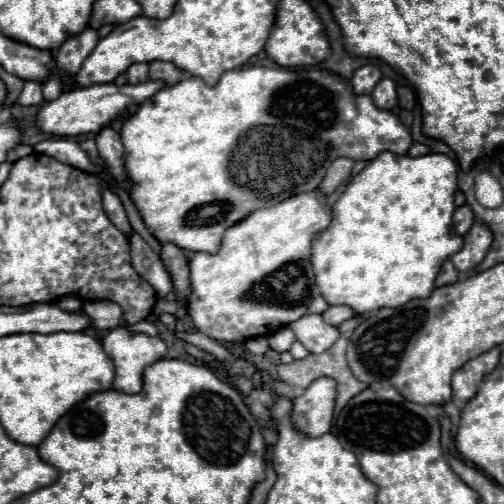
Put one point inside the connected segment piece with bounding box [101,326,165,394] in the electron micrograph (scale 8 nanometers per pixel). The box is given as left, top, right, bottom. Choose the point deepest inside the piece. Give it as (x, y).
(130, 351)

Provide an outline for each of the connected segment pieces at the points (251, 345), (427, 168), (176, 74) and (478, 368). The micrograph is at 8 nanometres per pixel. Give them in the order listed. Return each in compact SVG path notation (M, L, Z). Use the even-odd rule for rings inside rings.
M263 336L251 338L251 340L247 340L247 350L249 350L251 354L255 354L255 356L265 356L267 350L269 350L269 342L267 342L267 338L263 338Z
M381 152L375 160L367 162L367 166L357 176L353 176L353 180L347 184L347 188L339 196L339 200L333 204L331 226L313 240L311 268L315 272L317 288L319 288L321 296L327 300L327 304L345 304L345 306L353 308L355 314L365 314L365 312L373 312L379 308L399 308L415 298L427 298L435 288L435 276L439 274L441 264L451 254L461 250L461 246L463 246L463 238L451 226L451 218L453 218L453 210L455 210L455 204L453 204L455 190L457 190L457 164L445 154L427 154L427 156L411 158L411 156L395 156L393 152Z
M155 60L149 64L149 76L151 76L151 80L161 80L167 86L171 86L171 84L177 84L181 80L181 70L171 62Z
M495 346L489 352L477 356L475 360L469 360L463 368L459 368L453 374L453 394L461 400L467 402L471 400L471 396L475 396L481 380L491 374L495 370L495 366L499 364L499 356L501 356L501 348Z

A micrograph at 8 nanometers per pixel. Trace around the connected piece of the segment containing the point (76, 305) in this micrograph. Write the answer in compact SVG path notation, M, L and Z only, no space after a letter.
M65 296L63 300L57 302L57 306L61 310L65 310L65 312L81 312L83 310L83 302L79 298L75 298L75 296Z

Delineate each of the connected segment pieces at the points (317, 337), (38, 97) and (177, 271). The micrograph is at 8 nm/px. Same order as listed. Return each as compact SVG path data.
M309 314L299 318L295 324L289 324L289 328L295 332L295 338L311 352L311 354L321 354L329 350L337 338L341 336L337 326L325 324L319 314Z
M26 81L17 100L22 106L37 105L43 101L42 87L37 81Z
M163 244L161 260L163 260L165 268L169 270L169 274L173 278L173 290L179 294L179 298L183 302L187 302L187 294L189 294L189 266L187 266L187 260L183 258L183 254L181 254L181 248L177 248L175 244Z

